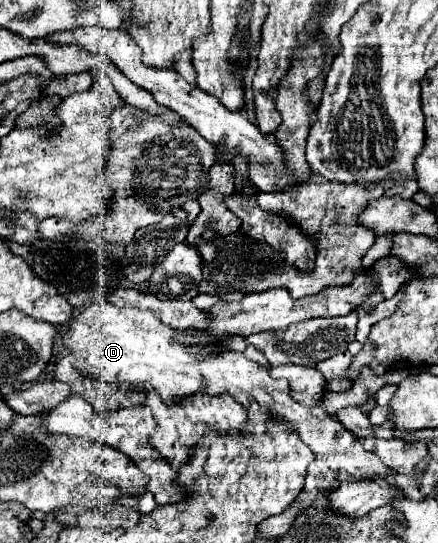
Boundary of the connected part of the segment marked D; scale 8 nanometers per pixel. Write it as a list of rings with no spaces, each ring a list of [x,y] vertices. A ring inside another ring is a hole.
[[[92,303],[90,307],[82,309],[82,313],[72,321],[70,329],[66,331],[64,335],[64,345],[70,349],[70,351],[76,351],[82,355],[82,359],[78,361],[78,369],[86,375],[92,375],[100,381],[106,381],[106,383],[116,383],[116,385],[130,385],[130,389],[134,391],[150,391],[154,389],[162,401],[166,405],[176,405],[180,403],[182,399],[198,393],[200,389],[206,391],[208,395],[232,395],[240,405],[244,405],[244,409],[250,409],[250,403],[256,401],[260,405],[260,409],[266,409],[270,411],[276,419],[282,419],[286,421],[290,427],[294,427],[294,431],[298,433],[298,437],[302,439],[302,443],[306,443],[312,453],[316,455],[316,461],[310,465],[310,473],[306,475],[306,483],[304,483],[304,489],[300,493],[300,497],[292,503],[302,503],[304,501],[304,507],[300,507],[302,511],[306,509],[306,505],[314,503],[314,499],[321,493],[325,493],[329,490],[332,483],[338,481],[338,471],[344,469],[352,479],[376,479],[376,477],[390,477],[390,475],[396,475],[390,467],[386,467],[380,457],[372,451],[366,451],[362,441],[358,437],[354,437],[338,419],[334,419],[332,415],[328,415],[320,405],[314,405],[314,407],[306,407],[302,403],[298,403],[294,397],[292,397],[292,391],[290,391],[290,385],[284,381],[284,379],[272,379],[268,375],[268,367],[262,367],[254,361],[248,361],[244,357],[244,353],[236,353],[236,351],[212,351],[208,353],[202,361],[196,359],[196,355],[190,351],[192,347],[194,349],[200,349],[200,347],[222,347],[220,341],[208,341],[208,343],[180,343],[176,341],[176,337],[180,335],[192,335],[192,333],[202,333],[198,329],[172,329],[168,325],[164,325],[150,309],[134,309],[134,307],[116,307],[112,303]]]

